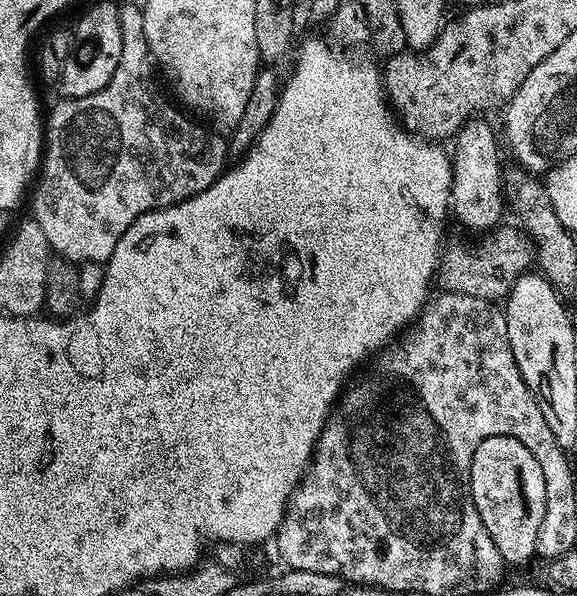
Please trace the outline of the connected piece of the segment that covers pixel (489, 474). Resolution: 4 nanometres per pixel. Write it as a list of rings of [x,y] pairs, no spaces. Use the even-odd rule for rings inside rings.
[[[508,435],[485,437],[485,441],[473,449],[469,489],[473,505],[481,517],[481,525],[489,529],[489,537],[493,537],[493,545],[497,545],[504,564],[523,567],[531,558],[536,558],[537,535],[547,500],[537,457],[533,457],[521,441]]]

